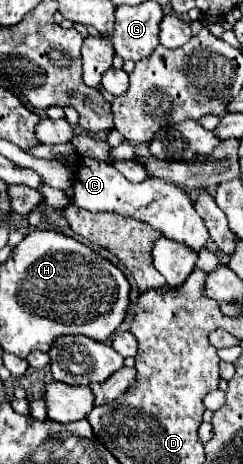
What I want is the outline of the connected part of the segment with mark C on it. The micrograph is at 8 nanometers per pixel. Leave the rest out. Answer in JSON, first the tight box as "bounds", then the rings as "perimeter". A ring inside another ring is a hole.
{"bounds":[72,158,208,252],"perimeter":[[[80,158],[74,168],[74,194],[72,202],[90,212],[114,212],[122,216],[132,216],[136,220],[156,226],[166,238],[184,242],[192,250],[200,252],[208,242],[208,230],[204,220],[196,214],[188,194],[172,182],[160,178],[146,178],[140,184],[128,182],[114,166],[94,158]]]}

